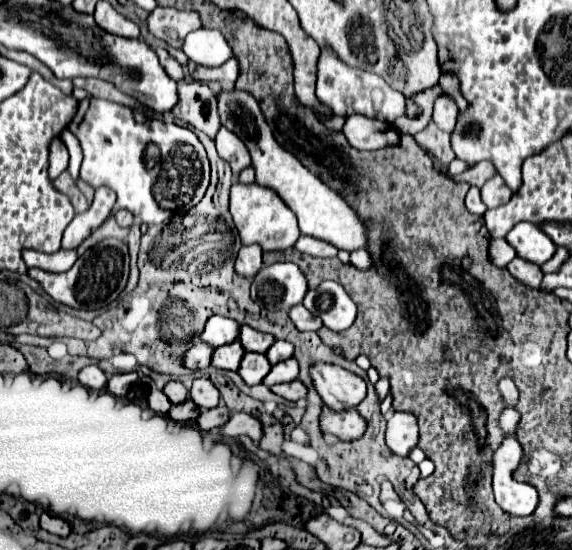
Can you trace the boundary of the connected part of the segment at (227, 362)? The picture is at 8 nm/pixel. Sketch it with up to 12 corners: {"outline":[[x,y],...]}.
{"outline":[[235,342],[215,348],[211,366],[237,370],[245,350]]}

